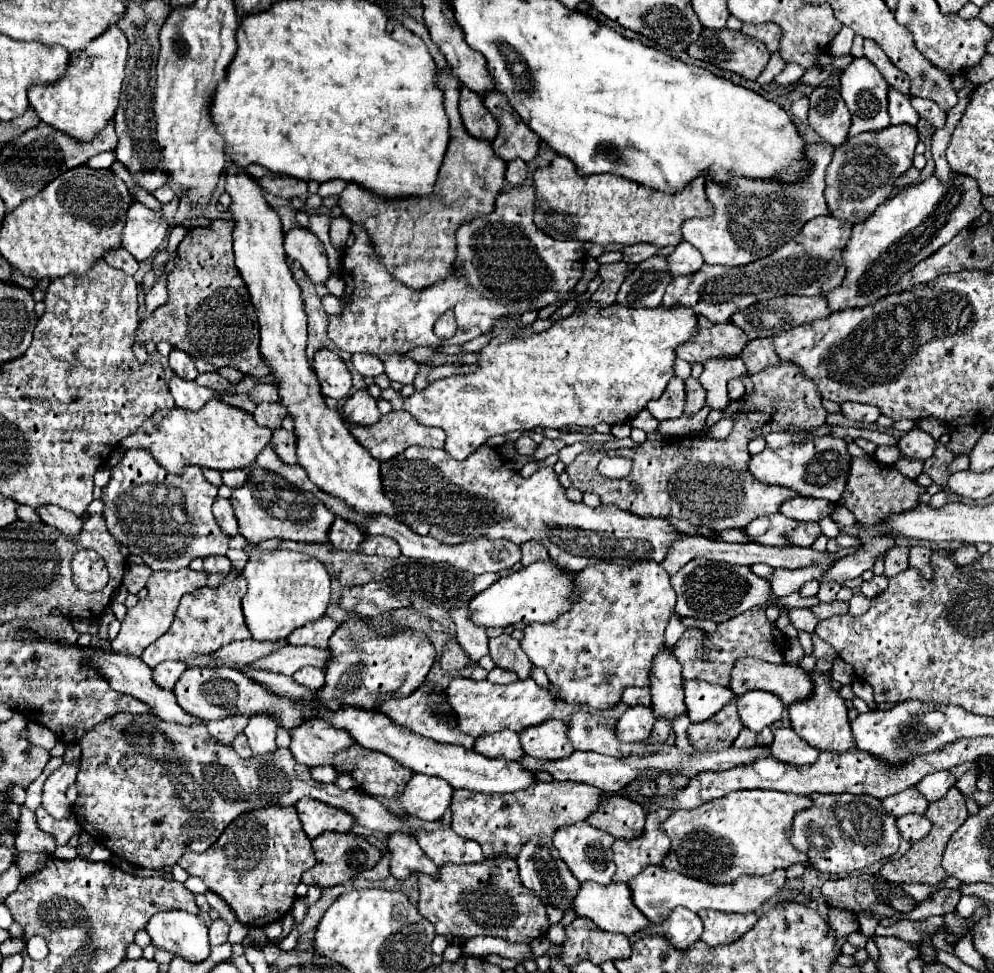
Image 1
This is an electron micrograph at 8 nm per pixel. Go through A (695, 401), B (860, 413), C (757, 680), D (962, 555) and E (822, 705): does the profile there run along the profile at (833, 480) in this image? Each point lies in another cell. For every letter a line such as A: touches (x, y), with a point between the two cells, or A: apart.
A: apart
B: apart
C: apart
D: apart
E: apart

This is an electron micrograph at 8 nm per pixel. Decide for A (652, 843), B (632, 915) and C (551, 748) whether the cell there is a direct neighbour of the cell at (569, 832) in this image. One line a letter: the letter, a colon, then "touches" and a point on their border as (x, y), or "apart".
A: touches (613, 859)
B: touches (596, 882)
C: apart

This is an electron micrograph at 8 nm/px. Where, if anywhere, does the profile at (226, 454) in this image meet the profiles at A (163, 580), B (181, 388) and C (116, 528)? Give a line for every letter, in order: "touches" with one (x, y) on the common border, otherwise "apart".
A: apart
B: touches (197, 409)
C: touches (160, 464)

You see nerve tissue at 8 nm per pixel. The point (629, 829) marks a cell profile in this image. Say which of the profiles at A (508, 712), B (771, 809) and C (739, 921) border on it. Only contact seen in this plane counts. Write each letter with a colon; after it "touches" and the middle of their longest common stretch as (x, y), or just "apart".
A: apart
B: apart
C: apart

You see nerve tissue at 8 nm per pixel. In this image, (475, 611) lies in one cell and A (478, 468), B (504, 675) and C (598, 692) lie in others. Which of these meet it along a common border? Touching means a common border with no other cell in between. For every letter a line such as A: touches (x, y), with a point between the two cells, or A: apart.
A: touches (561, 568)
B: apart
C: touches (563, 611)

